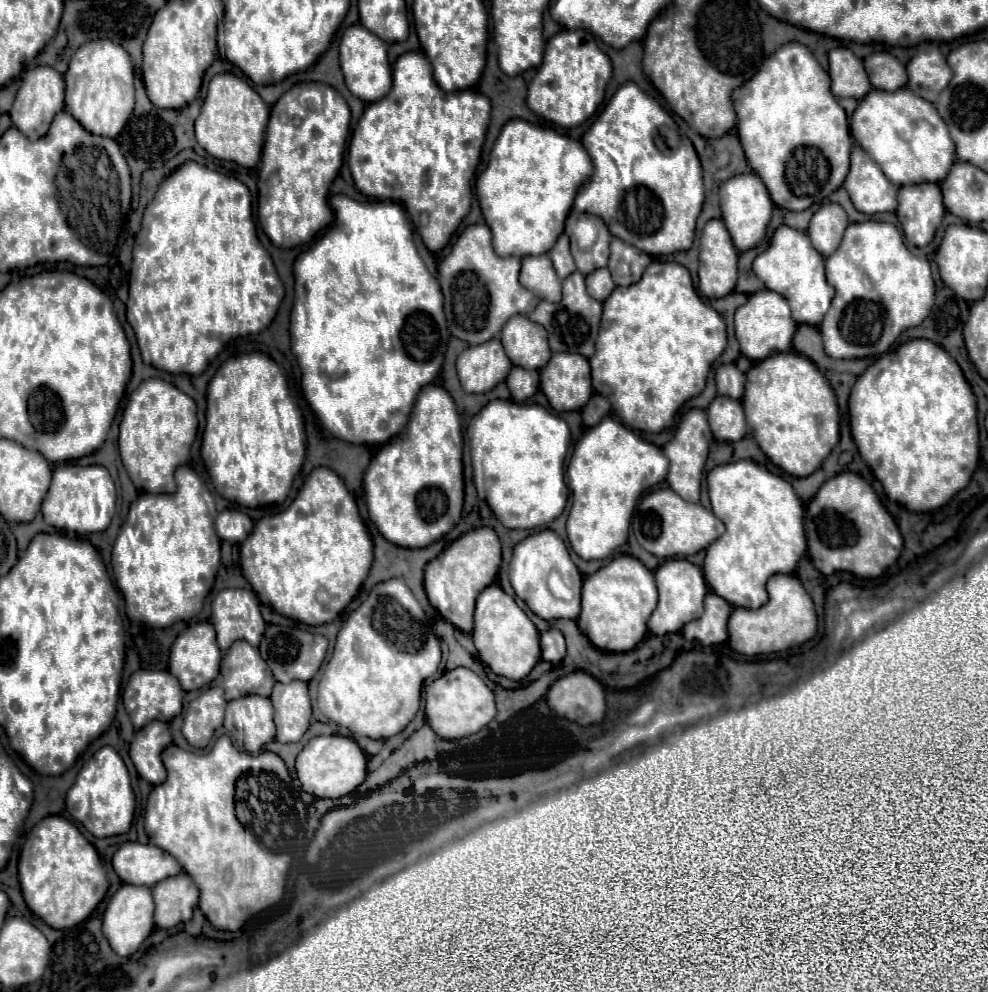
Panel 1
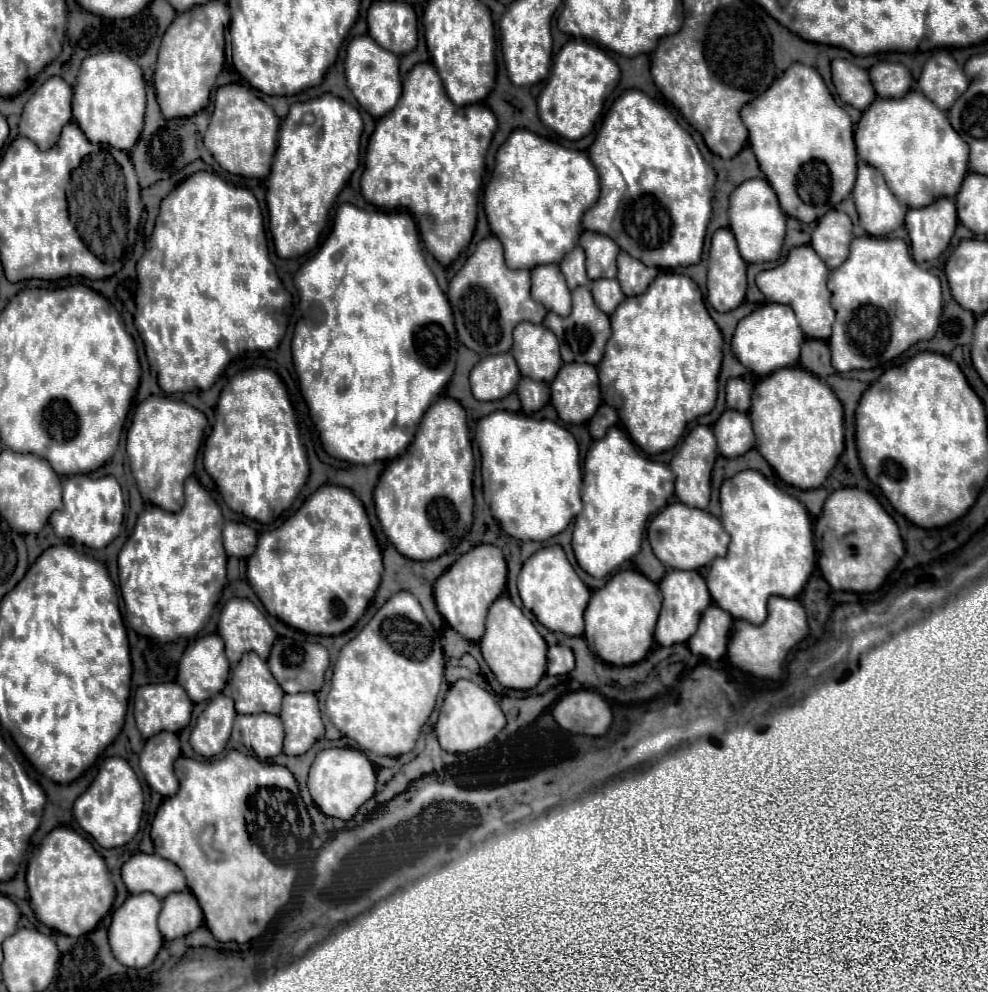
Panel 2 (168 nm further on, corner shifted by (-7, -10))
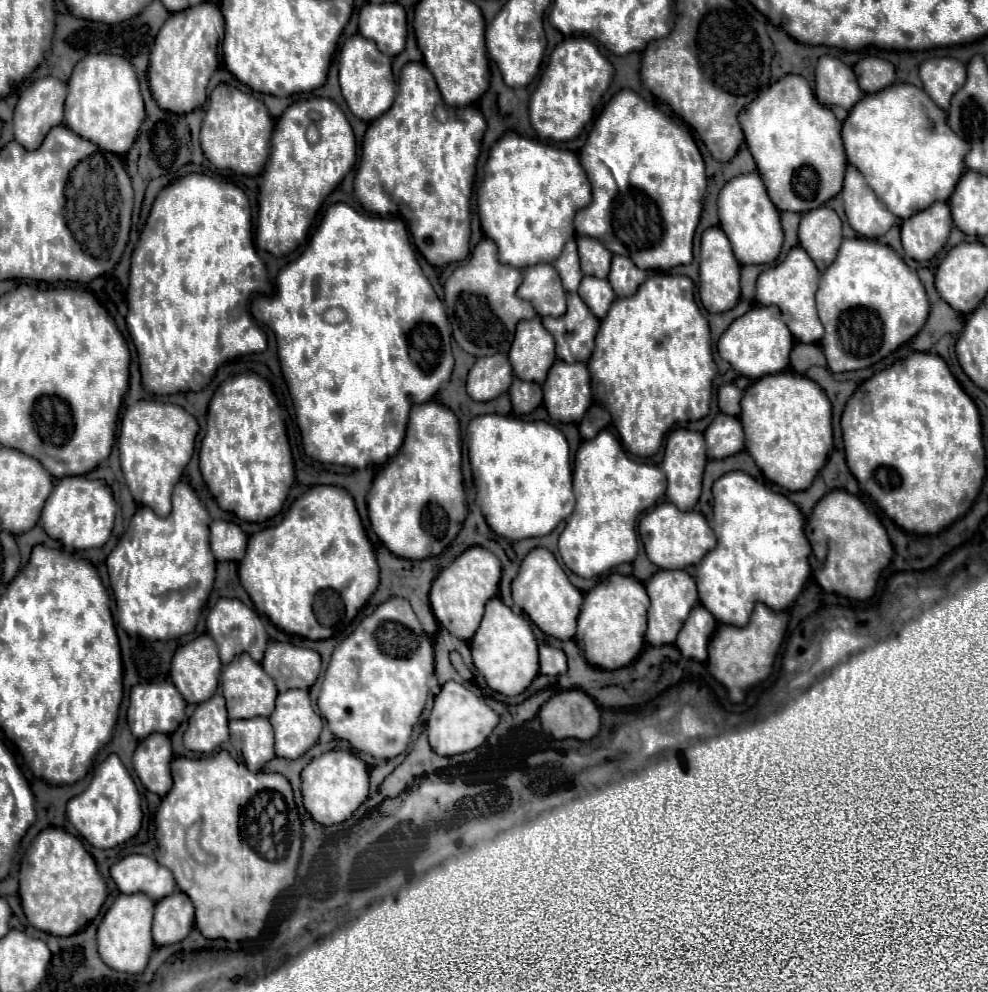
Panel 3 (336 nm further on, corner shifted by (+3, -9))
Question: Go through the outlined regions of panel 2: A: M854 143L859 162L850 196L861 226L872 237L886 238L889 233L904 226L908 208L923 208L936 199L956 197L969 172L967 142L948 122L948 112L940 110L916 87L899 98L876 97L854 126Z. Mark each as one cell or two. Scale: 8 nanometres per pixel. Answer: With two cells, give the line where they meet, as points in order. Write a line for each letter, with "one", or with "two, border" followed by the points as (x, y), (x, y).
A: two, border (859, 161), (869, 163), (878, 170), (894, 196), (907, 208)

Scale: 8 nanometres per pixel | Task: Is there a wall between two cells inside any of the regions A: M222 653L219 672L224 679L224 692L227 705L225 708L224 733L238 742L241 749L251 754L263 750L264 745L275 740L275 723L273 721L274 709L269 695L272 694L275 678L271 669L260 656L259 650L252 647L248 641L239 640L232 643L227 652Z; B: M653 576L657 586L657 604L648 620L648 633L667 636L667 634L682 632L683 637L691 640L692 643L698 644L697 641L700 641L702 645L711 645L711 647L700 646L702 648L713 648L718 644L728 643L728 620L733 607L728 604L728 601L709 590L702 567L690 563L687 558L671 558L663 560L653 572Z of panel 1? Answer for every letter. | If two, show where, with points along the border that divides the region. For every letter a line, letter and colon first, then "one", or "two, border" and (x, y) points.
A: two, border (268, 697), (253, 693), (251, 695), (239, 696), (227, 702)
B: two, border (709, 590), (704, 595), (703, 612), (701, 615), (690, 620), (681, 631)

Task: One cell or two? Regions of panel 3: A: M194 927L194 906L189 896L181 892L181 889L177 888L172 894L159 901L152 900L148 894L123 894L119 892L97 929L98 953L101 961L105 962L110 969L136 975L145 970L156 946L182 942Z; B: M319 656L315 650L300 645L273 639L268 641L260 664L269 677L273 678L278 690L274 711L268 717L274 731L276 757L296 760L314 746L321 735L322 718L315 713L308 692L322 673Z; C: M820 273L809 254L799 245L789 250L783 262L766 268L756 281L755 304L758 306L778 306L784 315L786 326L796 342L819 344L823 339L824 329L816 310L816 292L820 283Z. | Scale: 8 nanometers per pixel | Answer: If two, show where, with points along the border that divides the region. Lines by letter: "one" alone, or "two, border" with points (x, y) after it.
A: two, border (156, 901), (153, 906), (151, 921), (151, 936), (156, 945)
B: two, border (307, 689), (291, 688), (278, 693)
C: one

